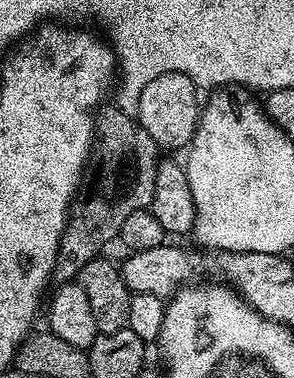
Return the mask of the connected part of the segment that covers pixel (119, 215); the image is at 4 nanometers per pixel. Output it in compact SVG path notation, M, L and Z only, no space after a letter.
M113 104L96 111L95 141L87 181L73 200L57 253L57 267L53 270L53 278L58 283L74 281L83 264L98 257L104 251L101 249L118 237L127 216L152 207L158 161L159 147L134 115L124 114Z

